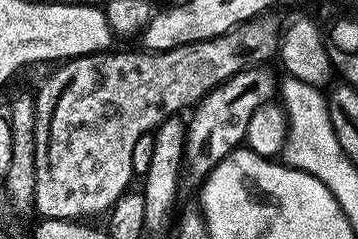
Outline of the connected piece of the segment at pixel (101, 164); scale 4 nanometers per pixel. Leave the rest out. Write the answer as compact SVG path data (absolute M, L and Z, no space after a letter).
M269 17L258 18L250 21L247 25L228 33L227 36L221 36L219 39L210 41L196 41L191 46L179 46L177 49L167 50L165 52L154 52L152 55L141 53L117 53L110 51L108 53L96 53L90 57L76 57L73 61L64 62L60 67L54 68L50 78L47 79L44 86L36 94L37 107L37 205L36 212L42 218L50 221L75 221L84 222L84 217L97 217L108 214L119 203L119 199L127 192L130 192L132 181L135 176L132 171L132 151L135 149L137 140L147 133L145 124L149 121L149 109L189 109L201 104L208 93L213 93L220 85L225 85L231 78L238 77L246 69L252 69L256 65L266 64L267 60L276 58L280 52L281 29Z

